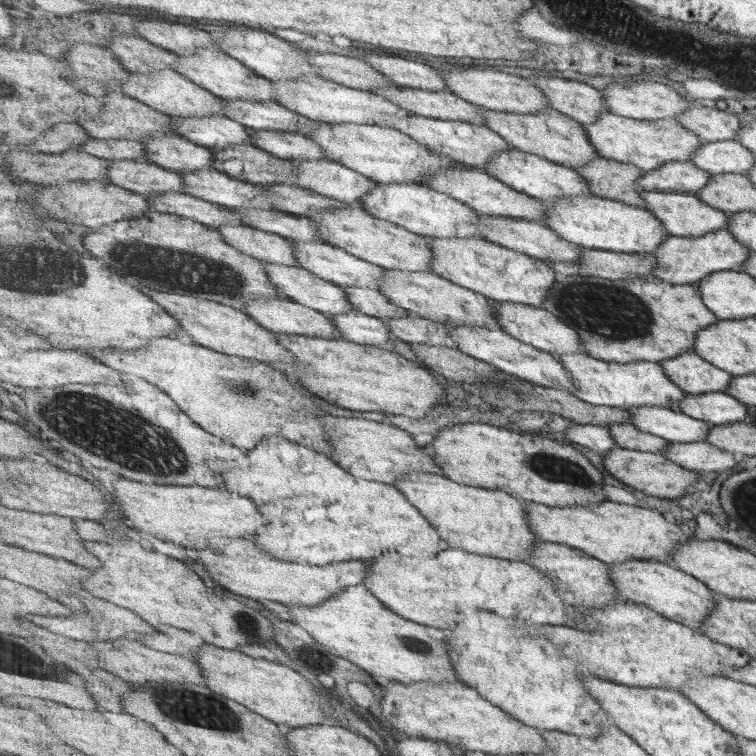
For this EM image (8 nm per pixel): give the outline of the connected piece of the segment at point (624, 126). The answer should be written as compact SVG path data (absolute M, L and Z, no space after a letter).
M605 112L598 122L584 124L592 145L601 157L622 163L631 163L644 171L655 170L669 161L687 161L703 140L675 119L637 120Z

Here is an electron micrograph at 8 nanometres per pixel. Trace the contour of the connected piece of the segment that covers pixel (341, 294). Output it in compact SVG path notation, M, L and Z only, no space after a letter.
M265 263L265 270L277 290L289 300L331 317L354 310L343 287L327 282L305 268Z

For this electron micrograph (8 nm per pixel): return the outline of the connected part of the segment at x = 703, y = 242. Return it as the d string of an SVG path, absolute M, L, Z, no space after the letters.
M726 229L711 231L703 236L671 236L659 245L648 258L655 259L651 276L674 285L695 285L701 278L718 271L739 271L749 257L750 250Z

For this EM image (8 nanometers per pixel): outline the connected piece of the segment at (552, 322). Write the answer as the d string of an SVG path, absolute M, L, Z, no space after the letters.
M494 302L496 314L499 320L499 327L514 338L526 342L531 346L539 347L541 350L554 353L557 356L561 354L579 354L585 352L584 346L580 341L579 334L565 322L561 322L555 314L543 307L533 305L523 305L513 302Z

